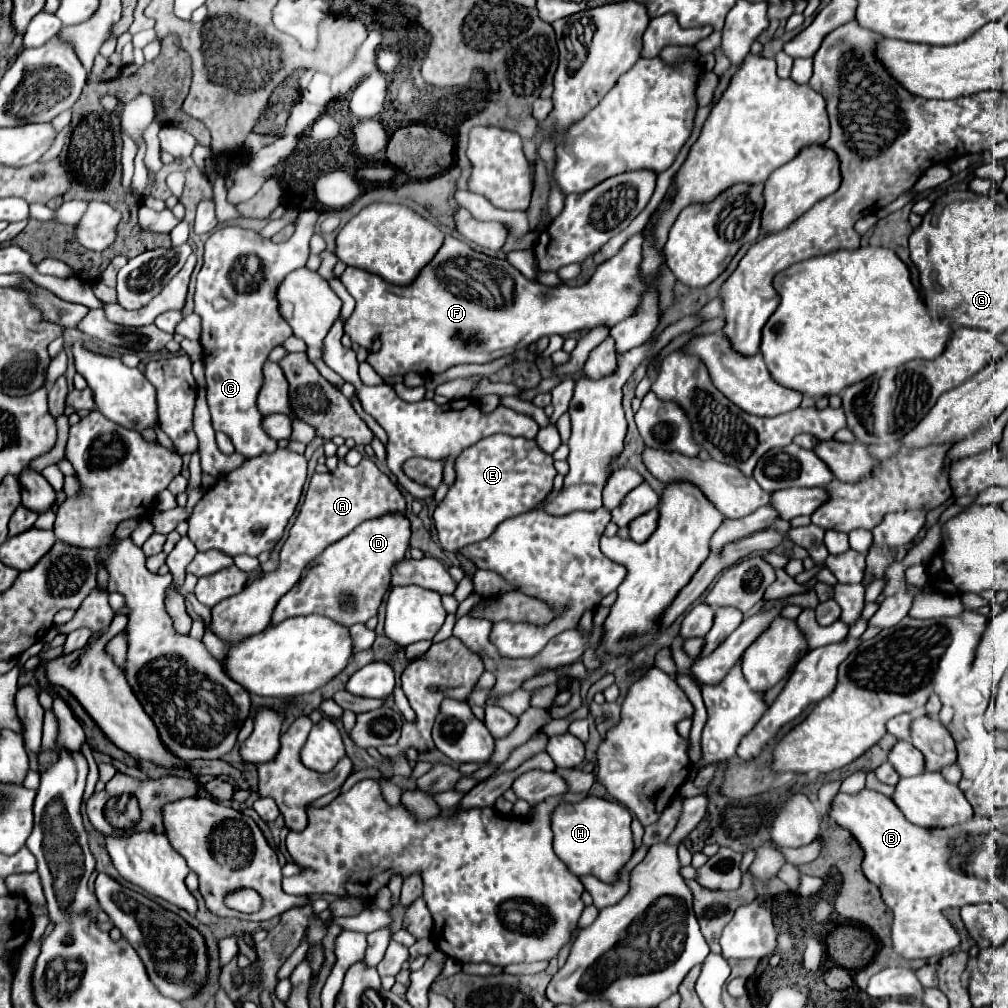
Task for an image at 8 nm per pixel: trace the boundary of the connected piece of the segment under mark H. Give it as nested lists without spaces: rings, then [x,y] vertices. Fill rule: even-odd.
[[[589,795],[579,803],[563,801],[551,813],[553,849],[573,875],[595,875],[605,883],[613,883],[633,853],[633,835],[629,825],[631,813],[617,801],[607,801],[595,795]]]

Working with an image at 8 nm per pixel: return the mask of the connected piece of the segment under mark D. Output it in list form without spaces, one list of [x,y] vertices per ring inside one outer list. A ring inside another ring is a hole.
[[[387,513],[377,519],[363,521],[347,537],[329,545],[315,559],[323,563],[311,563],[303,571],[297,585],[285,597],[279,599],[273,623],[279,623],[281,619],[289,619],[295,615],[317,613],[337,621],[343,627],[351,627],[355,623],[365,623],[367,619],[375,617],[383,601],[383,595],[389,589],[389,571],[397,561],[405,557],[405,551],[409,547],[409,537],[411,537],[411,525],[403,513]],[[345,591],[353,595],[357,611],[341,611],[339,597]]]

